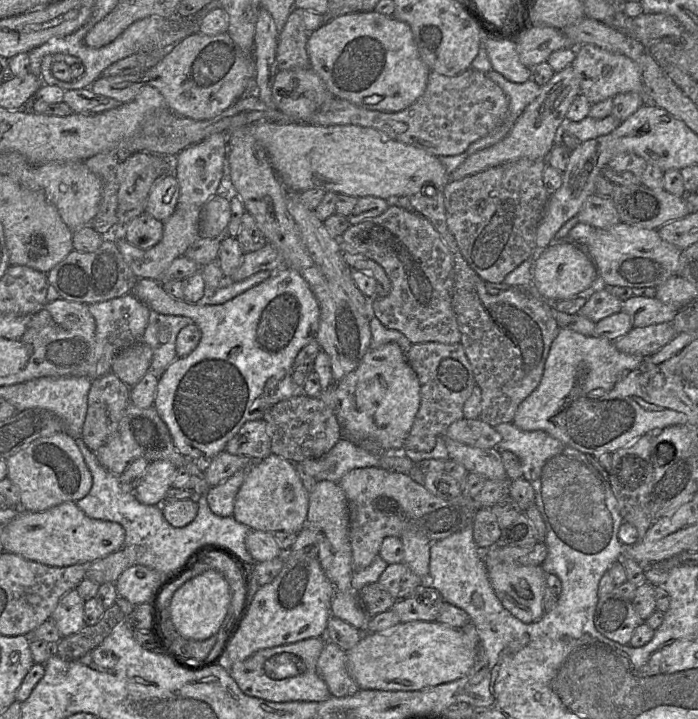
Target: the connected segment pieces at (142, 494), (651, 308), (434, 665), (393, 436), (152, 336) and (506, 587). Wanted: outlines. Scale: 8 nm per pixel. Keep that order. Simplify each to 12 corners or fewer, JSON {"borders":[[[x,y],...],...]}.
{"borders":[[[149,462],[133,491],[146,505],[161,505],[176,466]],[[656,297],[624,300],[634,328],[671,323],[678,309]],[[438,621],[367,633],[346,652],[359,690],[415,691],[474,665]],[[400,346],[370,348],[315,397],[343,432],[401,452],[420,383]],[[150,309],[142,341],[159,378],[178,358],[176,338],[192,320]],[[541,565],[487,568],[503,606],[524,623],[541,619]]]}

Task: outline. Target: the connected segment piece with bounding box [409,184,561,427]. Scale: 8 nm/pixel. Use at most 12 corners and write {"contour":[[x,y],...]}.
{"contour":[[444,189],[410,209],[453,256],[452,307],[482,393],[479,418],[512,423],[561,329],[519,287],[497,295],[447,226]]}

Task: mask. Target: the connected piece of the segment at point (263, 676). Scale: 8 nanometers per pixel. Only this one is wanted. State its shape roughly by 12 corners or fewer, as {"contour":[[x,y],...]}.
{"contour":[[326,637],[259,650],[228,666],[247,696],[330,697],[316,663]]}

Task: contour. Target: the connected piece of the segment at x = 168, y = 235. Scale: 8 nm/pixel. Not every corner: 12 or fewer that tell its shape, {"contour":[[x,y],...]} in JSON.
{"contour":[[198,206],[176,207],[162,238],[139,249],[119,252],[137,279],[161,280],[200,237]]}

